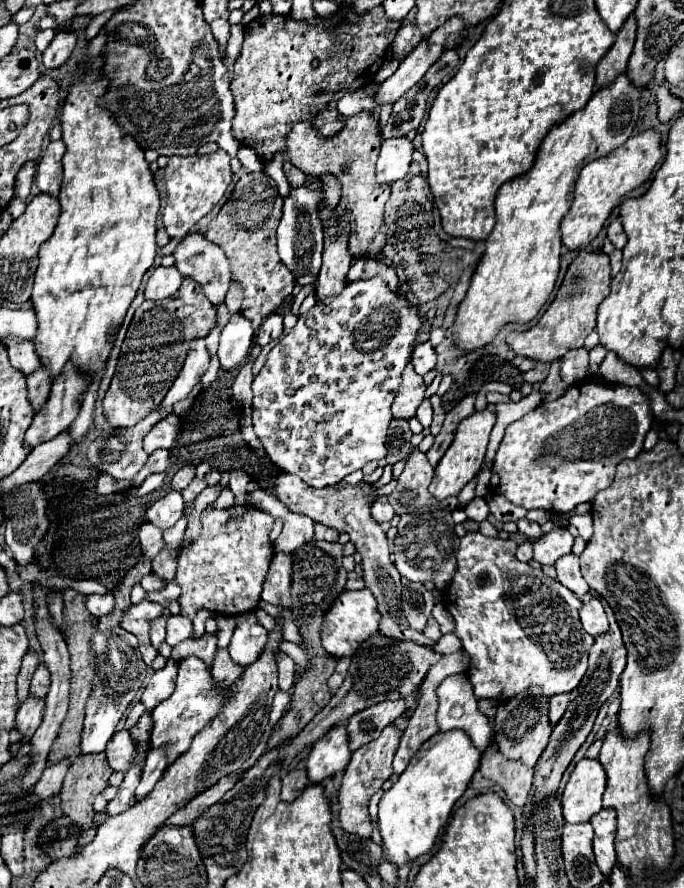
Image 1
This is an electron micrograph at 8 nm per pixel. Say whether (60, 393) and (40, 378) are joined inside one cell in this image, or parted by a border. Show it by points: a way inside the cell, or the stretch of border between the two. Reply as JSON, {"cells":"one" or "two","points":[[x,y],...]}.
{"cells":"two","points":[[34,413],[40,413],[40,411],[44,409],[45,404],[47,403],[47,398],[49,397],[51,391],[52,381]]}

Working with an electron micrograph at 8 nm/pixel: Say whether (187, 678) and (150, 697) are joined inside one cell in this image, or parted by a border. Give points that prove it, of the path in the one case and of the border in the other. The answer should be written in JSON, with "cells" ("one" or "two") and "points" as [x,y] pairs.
{"cells":"two","points":[[151,713],[151,710],[153,710],[153,708],[155,708],[155,706],[157,706],[159,702],[166,700],[173,693],[178,674],[178,661]]}

